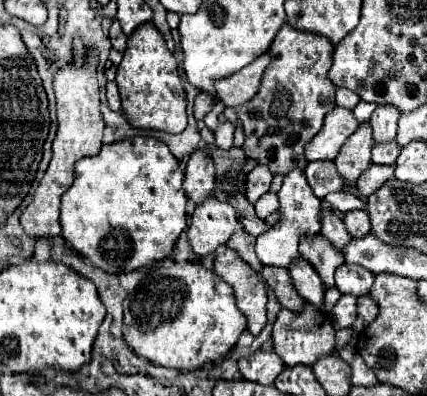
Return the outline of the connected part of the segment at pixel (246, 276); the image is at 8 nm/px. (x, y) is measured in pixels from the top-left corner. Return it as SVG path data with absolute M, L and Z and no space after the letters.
M225 249L215 257L215 273L233 287L237 307L247 317L247 329L253 335L259 335L267 323L267 285L251 269L249 263L239 259L239 253L235 249Z

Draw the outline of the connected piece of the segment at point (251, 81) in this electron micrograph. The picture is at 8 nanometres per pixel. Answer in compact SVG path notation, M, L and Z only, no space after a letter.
M263 53L261 57L251 61L247 67L243 67L235 75L217 79L215 81L217 99L223 101L227 107L239 107L245 101L249 101L259 89L259 81L267 63L269 63L269 55Z

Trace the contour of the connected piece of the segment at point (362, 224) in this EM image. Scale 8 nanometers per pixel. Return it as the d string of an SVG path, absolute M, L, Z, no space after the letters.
M349 211L343 215L343 221L347 225L347 231L351 233L351 237L363 237L371 231L371 225L369 225L369 215L367 211Z

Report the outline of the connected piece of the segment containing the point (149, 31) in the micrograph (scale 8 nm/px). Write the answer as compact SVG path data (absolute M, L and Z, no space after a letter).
M153 23L139 25L133 31L115 79L121 95L121 109L133 127L159 129L167 133L181 133L187 127L185 91L177 67L177 59L167 49L163 35Z

